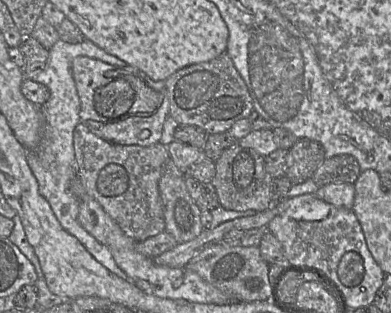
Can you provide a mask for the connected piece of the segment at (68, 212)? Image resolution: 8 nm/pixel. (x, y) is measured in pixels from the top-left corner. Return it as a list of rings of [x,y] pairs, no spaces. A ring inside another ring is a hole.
[[[59,39],[49,49],[49,57],[45,69],[33,77],[25,77],[45,85],[50,92],[49,99],[39,106],[44,121],[43,141],[36,149],[27,151],[27,163],[38,182],[39,193],[48,201],[63,229],[76,237],[87,251],[110,272],[120,278],[129,279],[116,264],[110,250],[98,242],[80,225],[78,222],[78,200],[71,192],[71,185],[78,175],[73,134],[75,127],[80,123],[80,99],[72,76],[71,65],[73,59],[78,56],[95,58],[117,67],[127,65],[123,60],[107,53],[88,39],[77,44],[70,44]]]

